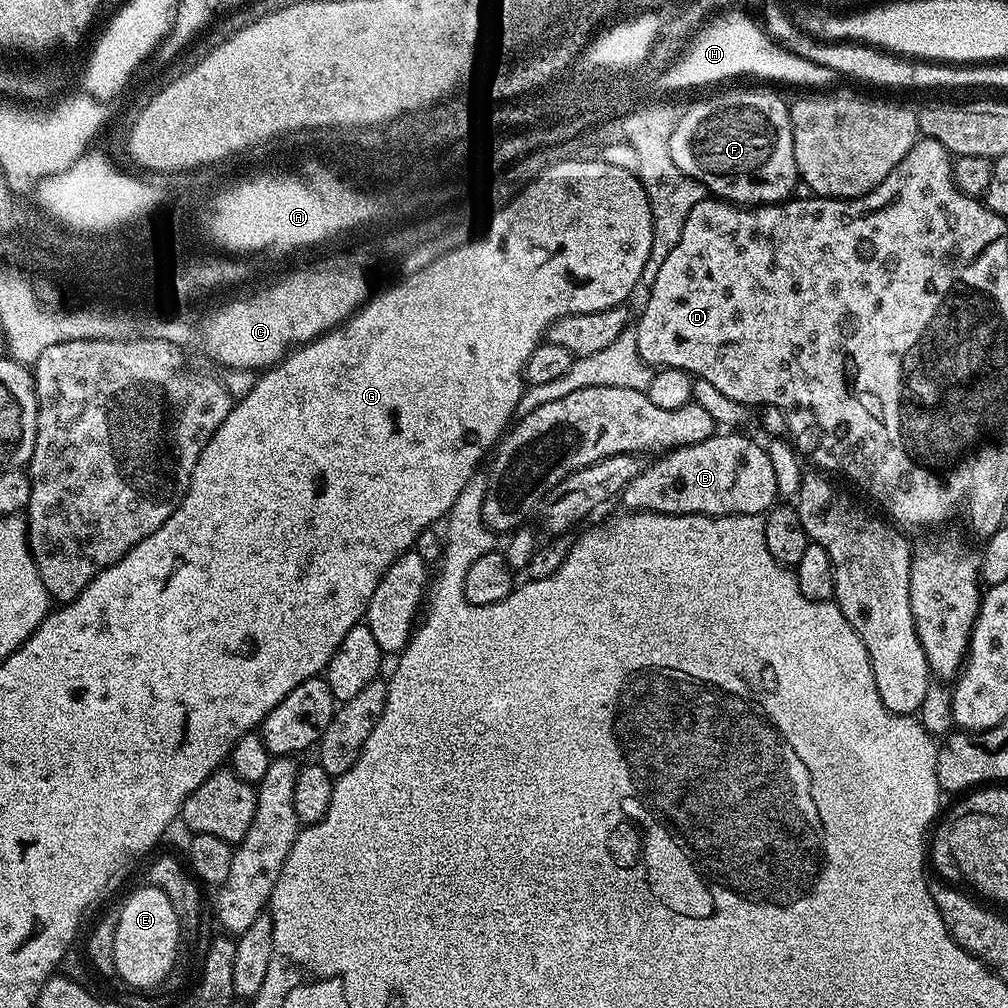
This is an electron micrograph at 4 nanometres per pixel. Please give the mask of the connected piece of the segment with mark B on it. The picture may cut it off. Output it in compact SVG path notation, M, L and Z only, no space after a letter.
M724 432L707 436L702 442L684 444L673 448L667 454L660 454L649 463L625 486L622 493L623 507L638 512L657 512L681 516L698 514L699 516L760 516L777 503L774 466L770 466L768 449L763 443L755 444L748 436L739 436L736 432Z

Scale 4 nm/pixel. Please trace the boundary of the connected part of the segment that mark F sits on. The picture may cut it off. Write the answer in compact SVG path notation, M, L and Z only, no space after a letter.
M756 87L760 88L728 88L725 92L716 92L713 96L694 101L684 113L680 112L675 117L675 123L668 132L670 158L674 158L674 166L688 176L695 176L713 197L720 198L727 194L728 203L741 206L779 204L789 199L798 185L789 101L771 92L768 89L771 87Z

